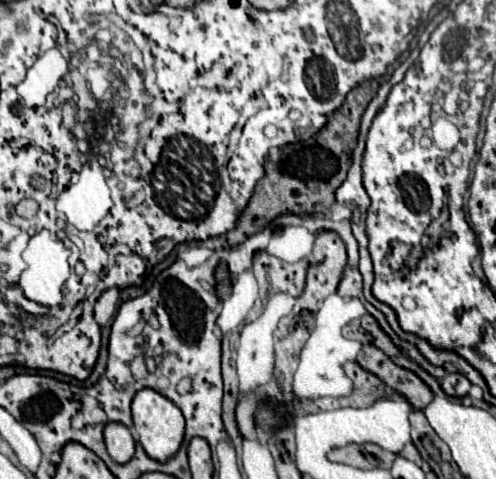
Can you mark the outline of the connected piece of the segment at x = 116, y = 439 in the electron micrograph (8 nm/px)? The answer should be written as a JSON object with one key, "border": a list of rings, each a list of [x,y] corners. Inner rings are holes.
{"border":[[[106,423],[104,427],[104,443],[108,449],[108,455],[116,463],[128,463],[134,455],[134,437],[130,429],[122,423]]]}

